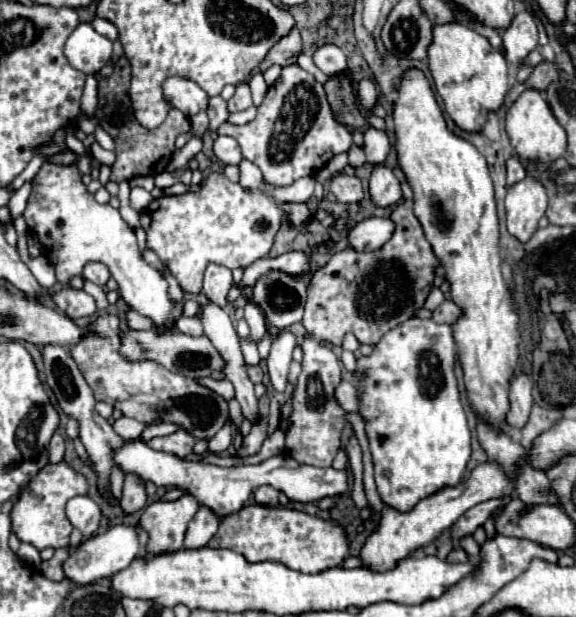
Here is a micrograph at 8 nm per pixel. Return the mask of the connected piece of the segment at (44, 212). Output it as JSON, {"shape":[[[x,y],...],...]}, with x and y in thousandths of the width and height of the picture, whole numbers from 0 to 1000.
{"shape":[[[78,263],[57,288],[57,311],[40,350],[50,373],[61,376],[75,395],[75,412],[95,431],[99,457],[120,460],[127,447],[141,444],[148,421],[172,421],[203,454],[210,483],[234,506],[259,512],[276,528],[276,538],[297,532],[314,512],[314,493],[300,493],[290,483],[290,454],[245,418],[234,376],[214,360],[205,339],[165,327],[165,321],[151,311],[151,301],[141,295],[134,269],[99,269]]]}

